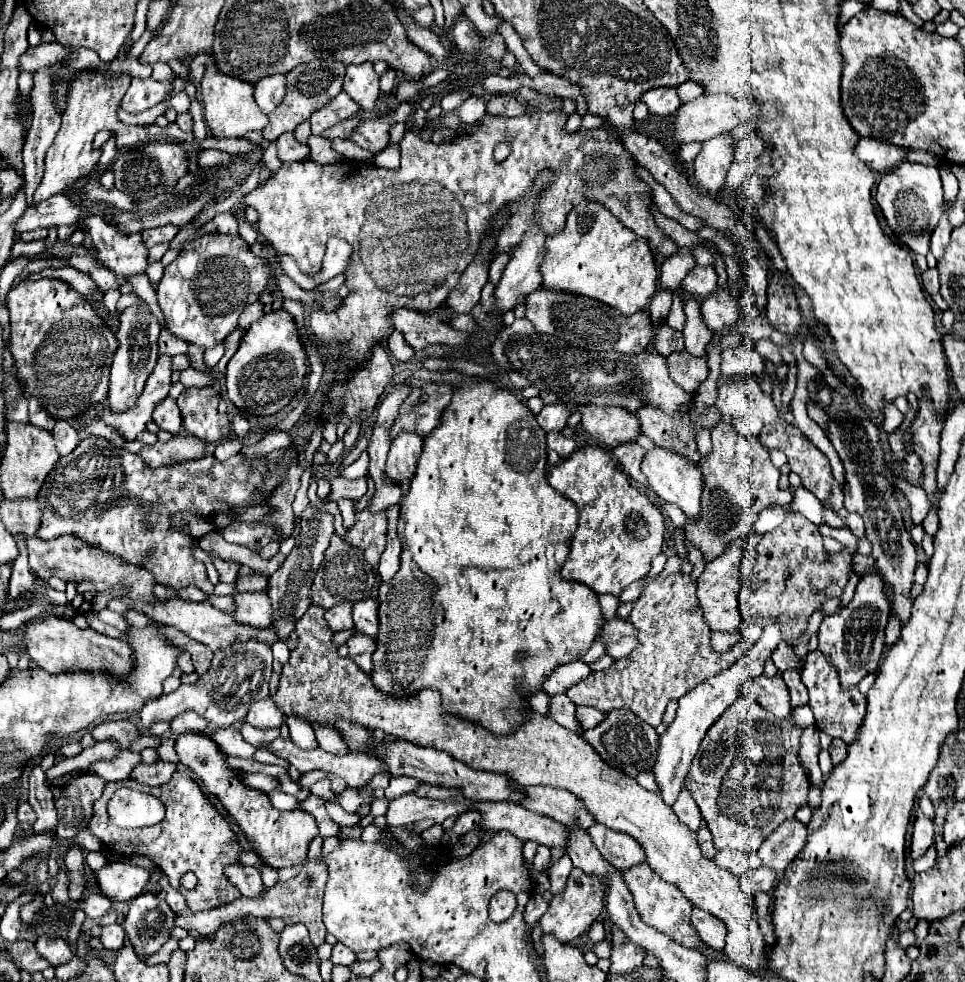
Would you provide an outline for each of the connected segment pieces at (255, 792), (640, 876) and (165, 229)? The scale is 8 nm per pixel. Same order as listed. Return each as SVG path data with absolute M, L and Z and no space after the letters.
M180 734L176 738L174 748L178 752L180 762L184 766L188 766L190 770L194 770L196 776L202 780L204 788L210 794L214 794L226 806L226 810L236 818L236 822L240 824L240 828L244 830L248 840L254 844L254 850L266 864L270 864L272 868L280 868L280 866L296 866L306 860L308 846L318 836L318 826L310 812L306 812L306 810L288 810L288 812L276 810L270 804L270 798L266 792L246 786L242 782L242 778L238 776L240 770L234 770L226 764L228 756L206 734Z
M638 864L636 868L630 868L626 872L622 872L628 890L634 896L634 906L640 914L640 918L660 930L666 932L670 938L680 938L680 944L686 948L694 948L694 950L706 950L706 944L702 944L698 940L698 932L694 932L694 926L690 924L690 912L692 912L692 904L690 900L686 900L686 896L682 896L680 888L676 888L676 884L670 884L666 880L662 880L648 864Z
M176 224L156 226L156 228L150 228L150 230L142 232L142 242L146 244L146 248L152 248L152 246L156 246L156 244L170 242L176 234L178 234L178 226L176 226Z

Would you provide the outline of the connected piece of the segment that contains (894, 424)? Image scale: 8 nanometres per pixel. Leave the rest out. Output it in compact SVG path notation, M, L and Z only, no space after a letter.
M889 402L885 404L884 414L882 424L886 424L886 433L890 435L902 423L904 416L893 403Z

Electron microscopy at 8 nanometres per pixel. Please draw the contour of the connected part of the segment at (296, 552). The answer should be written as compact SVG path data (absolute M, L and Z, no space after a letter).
M308 506L302 512L302 528L296 538L294 550L288 554L286 562L270 576L266 592L268 592L272 608L274 608L272 628L276 632L276 636L280 636L282 640L286 640L290 636L290 632L294 632L296 622L312 606L310 604L310 586L314 582L314 572L318 570L318 566L324 558L324 552L330 544L332 534L334 534L334 516L328 512L320 512L314 506Z

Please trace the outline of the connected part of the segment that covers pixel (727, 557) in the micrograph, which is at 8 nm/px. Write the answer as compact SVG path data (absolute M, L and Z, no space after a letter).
M746 536L734 540L722 556L718 556L706 564L702 576L698 578L698 600L704 610L704 618L712 630L740 632L742 618L740 618L740 608L738 608L736 596L738 596L738 588L740 588L740 562L742 562L742 554L744 554L744 550L742 550L744 542L746 542Z

